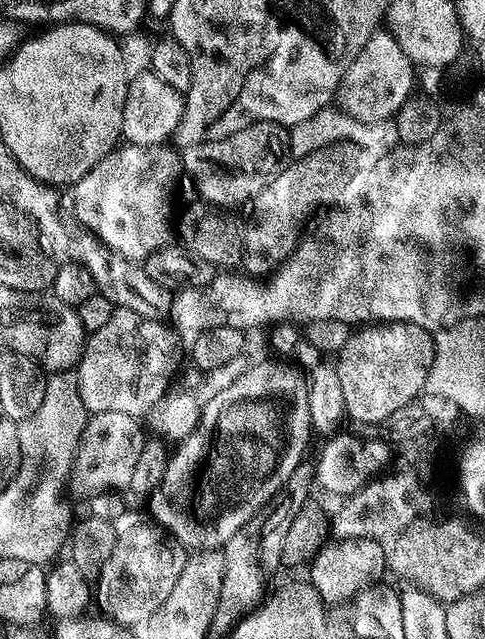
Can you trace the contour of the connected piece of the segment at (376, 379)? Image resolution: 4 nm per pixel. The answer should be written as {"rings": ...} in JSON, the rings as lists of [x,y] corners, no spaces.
{"rings":[[[411,322],[373,323],[351,333],[348,344],[339,351],[336,360],[347,417],[360,424],[385,423],[393,412],[415,401],[423,393],[433,359],[433,333]]]}

